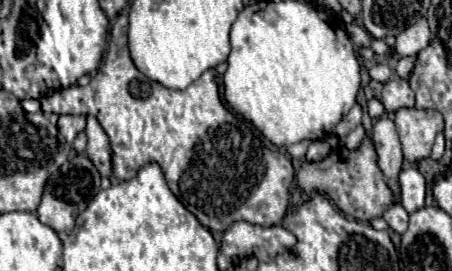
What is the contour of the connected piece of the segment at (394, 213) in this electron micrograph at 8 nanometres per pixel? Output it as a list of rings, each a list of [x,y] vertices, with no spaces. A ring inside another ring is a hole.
[[[392,205],[386,213],[384,213],[384,219],[386,219],[386,223],[390,225],[390,229],[394,229],[396,233],[404,233],[406,229],[408,229],[408,213],[406,213],[406,209],[402,207],[402,205]]]

